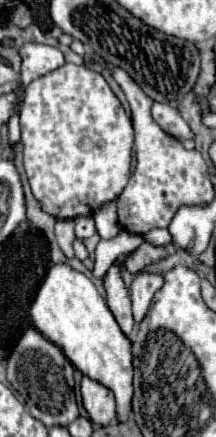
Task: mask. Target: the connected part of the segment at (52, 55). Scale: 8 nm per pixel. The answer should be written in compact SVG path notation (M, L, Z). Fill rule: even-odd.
M28 43L20 51L22 55L22 83L30 83L36 77L42 77L58 67L64 65L64 55L60 49L50 47L50 45L38 45L38 43Z

